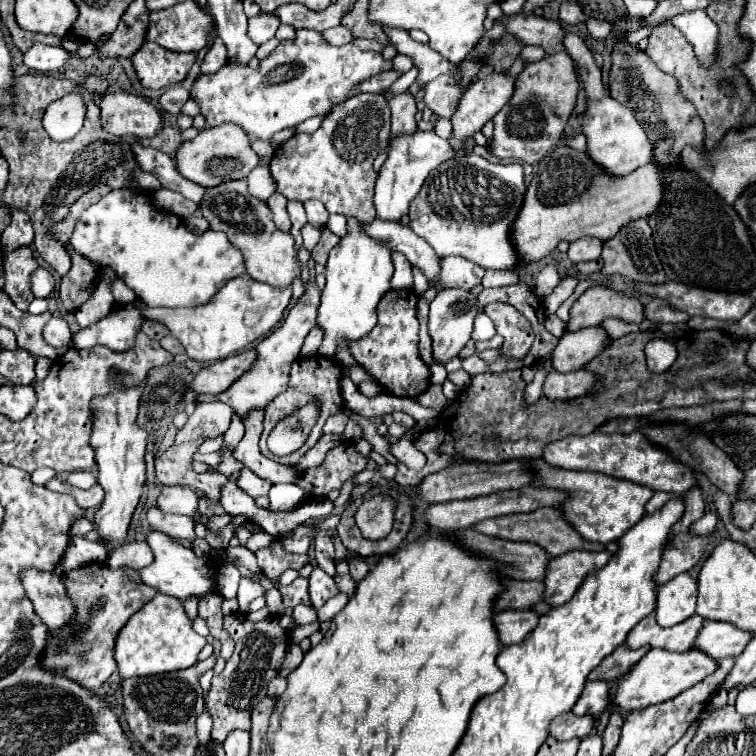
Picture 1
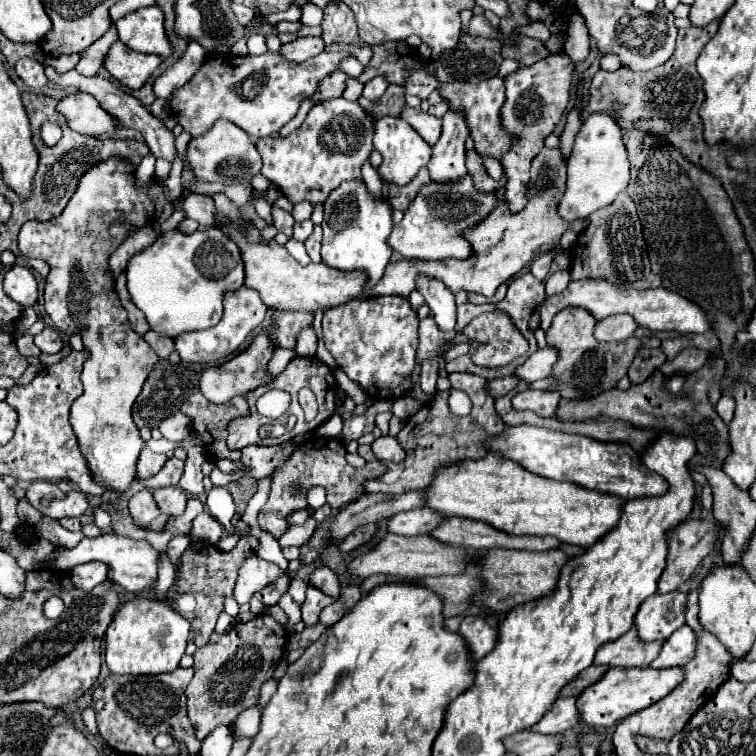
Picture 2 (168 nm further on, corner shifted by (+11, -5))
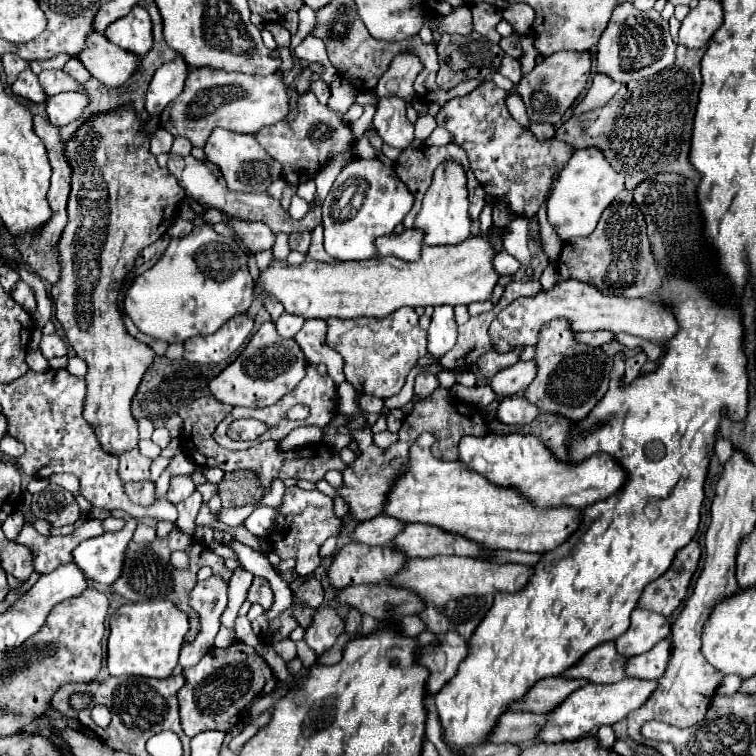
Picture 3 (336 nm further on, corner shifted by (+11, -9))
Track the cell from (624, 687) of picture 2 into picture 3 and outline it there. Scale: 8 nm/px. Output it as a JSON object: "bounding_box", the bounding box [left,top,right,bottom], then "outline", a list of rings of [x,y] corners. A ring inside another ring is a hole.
{"bounding_box":[539,677,657,743],"outline":[[[625,677],[625,681],[619,683],[589,683],[583,689],[577,689],[563,701],[563,705],[557,707],[557,711],[549,713],[549,725],[541,731],[539,739],[545,743],[561,743],[561,741],[577,741],[583,737],[589,737],[597,733],[603,725],[615,725],[623,721],[633,709],[639,709],[645,705],[645,701],[651,697],[653,689],[657,689],[657,681],[645,681],[637,677]]]}

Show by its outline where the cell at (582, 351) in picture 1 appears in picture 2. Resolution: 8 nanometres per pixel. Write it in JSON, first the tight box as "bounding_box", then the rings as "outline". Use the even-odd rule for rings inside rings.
{"bounding_box":[515,347,557,383],"outline":[[[549,347],[539,349],[521,367],[515,369],[515,377],[521,381],[527,381],[527,383],[545,379],[545,377],[549,377],[555,361],[557,361],[557,353],[553,353]]]}

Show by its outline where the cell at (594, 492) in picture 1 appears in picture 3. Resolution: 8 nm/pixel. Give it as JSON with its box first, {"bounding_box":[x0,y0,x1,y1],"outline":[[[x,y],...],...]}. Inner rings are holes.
{"bounding_box":[385,433,581,553],"outline":[[[423,433],[411,445],[409,469],[397,479],[395,487],[389,493],[385,513],[407,521],[407,523],[431,523],[449,533],[461,533],[489,549],[509,549],[509,551],[537,551],[547,553],[563,545],[579,527],[581,527],[581,509],[569,509],[565,505],[553,509],[537,509],[527,497],[521,497],[517,489],[499,489],[501,485],[493,485],[489,479],[465,469],[461,461],[439,461],[431,455],[431,445],[435,437],[431,433]]]}

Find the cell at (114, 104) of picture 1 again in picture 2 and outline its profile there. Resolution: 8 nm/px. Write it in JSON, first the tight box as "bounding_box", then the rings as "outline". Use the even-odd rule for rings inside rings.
{"bounding_box":[57,91,117,135],"outline":[[[83,91],[63,97],[57,105],[57,111],[65,117],[69,129],[83,135],[109,133],[117,125],[117,121],[101,109],[99,101],[95,101],[93,95],[87,95]]]}

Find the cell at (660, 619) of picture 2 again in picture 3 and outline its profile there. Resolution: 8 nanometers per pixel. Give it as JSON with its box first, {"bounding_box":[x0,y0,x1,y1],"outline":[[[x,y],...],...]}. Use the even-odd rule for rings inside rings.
{"bounding_box":[615,607,671,657],"outline":[[[637,607],[631,613],[631,627],[627,629],[625,635],[621,635],[615,641],[615,645],[617,651],[625,657],[641,655],[649,651],[653,645],[657,645],[657,641],[667,639],[669,633],[671,633],[671,619],[667,619],[661,613],[653,613]]]}

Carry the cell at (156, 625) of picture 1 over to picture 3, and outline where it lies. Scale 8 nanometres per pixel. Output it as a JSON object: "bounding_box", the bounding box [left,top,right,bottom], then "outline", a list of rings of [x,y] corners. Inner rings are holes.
{"bounding_box":[107,599,189,679],"outline":[[[151,599],[143,603],[127,603],[111,615],[111,635],[107,641],[109,673],[165,679],[177,667],[179,651],[185,641],[189,619],[169,599]]]}

